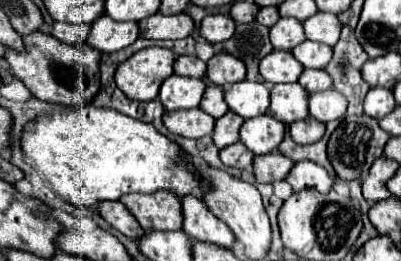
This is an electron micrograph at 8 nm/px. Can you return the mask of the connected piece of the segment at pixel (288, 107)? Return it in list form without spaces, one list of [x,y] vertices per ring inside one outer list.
[[[275,84],[271,88],[269,112],[283,124],[305,120],[309,116],[309,94],[295,84]]]

